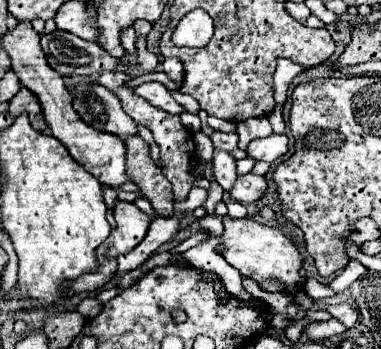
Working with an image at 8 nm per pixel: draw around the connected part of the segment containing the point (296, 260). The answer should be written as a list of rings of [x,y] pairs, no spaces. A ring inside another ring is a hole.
[[[224,217],[222,223],[224,223],[224,233],[216,237],[220,241],[220,253],[242,275],[252,277],[266,291],[284,291],[284,287],[298,287],[304,283],[298,275],[298,269],[302,267],[302,257],[294,241],[286,237],[280,229],[256,223],[248,217],[244,219]],[[276,281],[280,281],[280,287],[276,287]]]

